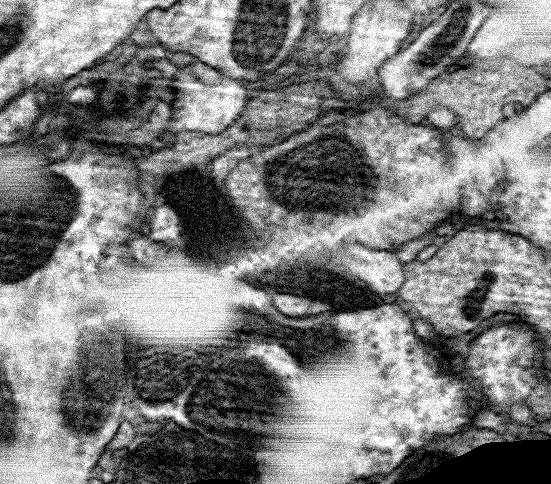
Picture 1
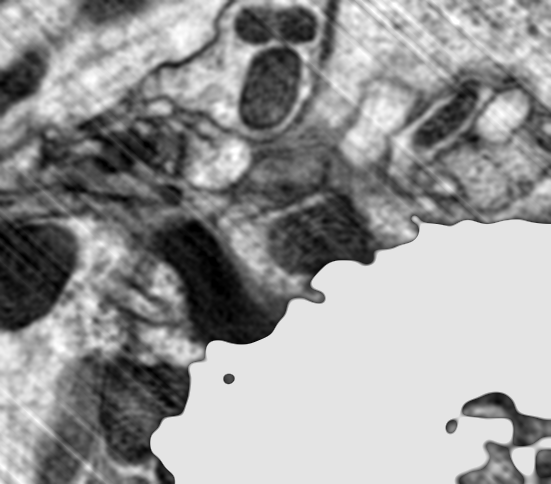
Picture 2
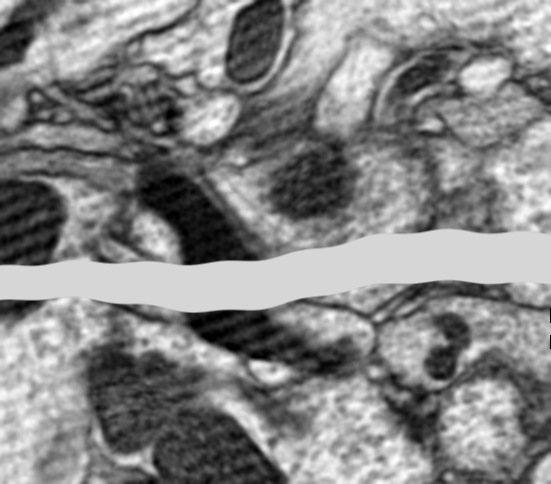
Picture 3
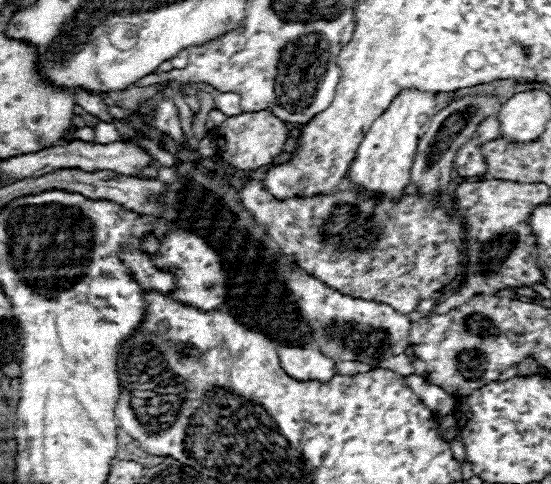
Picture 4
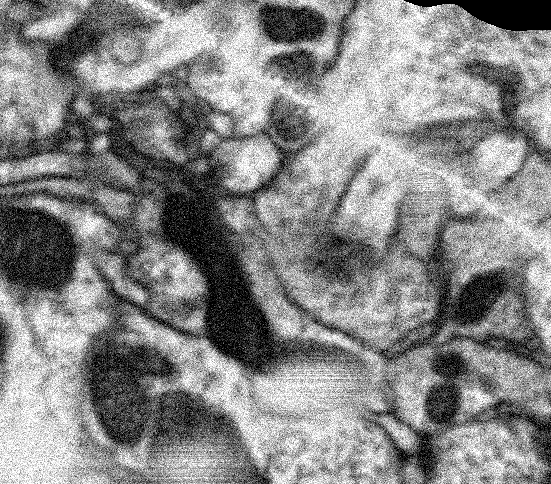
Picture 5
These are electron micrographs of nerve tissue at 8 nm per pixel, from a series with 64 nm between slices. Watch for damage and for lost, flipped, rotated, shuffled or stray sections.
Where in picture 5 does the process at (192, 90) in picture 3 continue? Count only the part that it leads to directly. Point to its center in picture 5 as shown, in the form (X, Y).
(221, 122)

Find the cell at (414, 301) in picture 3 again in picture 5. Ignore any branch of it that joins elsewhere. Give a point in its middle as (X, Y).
(486, 298)

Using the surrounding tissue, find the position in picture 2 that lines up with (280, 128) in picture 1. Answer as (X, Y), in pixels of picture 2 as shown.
(285, 191)

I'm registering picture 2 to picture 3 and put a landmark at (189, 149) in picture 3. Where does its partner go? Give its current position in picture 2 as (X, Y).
(201, 191)

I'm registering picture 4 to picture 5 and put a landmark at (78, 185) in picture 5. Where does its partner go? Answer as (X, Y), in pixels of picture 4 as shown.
(88, 174)

